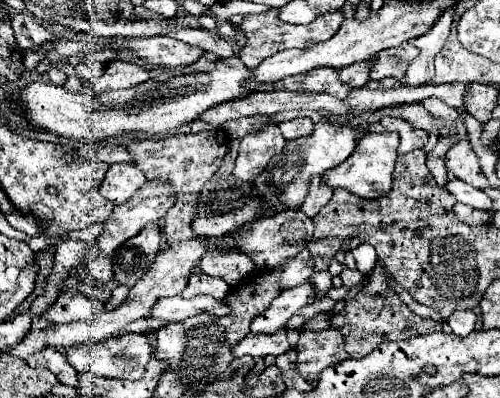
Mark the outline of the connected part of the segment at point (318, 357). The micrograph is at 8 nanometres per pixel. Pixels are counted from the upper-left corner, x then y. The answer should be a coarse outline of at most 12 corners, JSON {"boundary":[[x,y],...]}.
{"boundary":[[304,327],[296,369],[316,381],[326,367],[348,359],[338,329]]}

